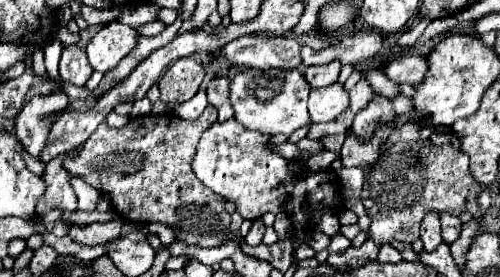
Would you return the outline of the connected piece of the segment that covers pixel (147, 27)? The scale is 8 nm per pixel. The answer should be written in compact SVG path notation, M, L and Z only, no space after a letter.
M155 20L136 28L136 30L139 36L147 37L158 35L164 31L165 28L166 24L162 23L162 21Z

